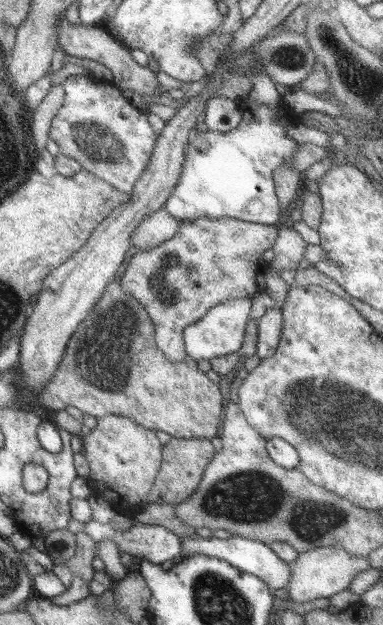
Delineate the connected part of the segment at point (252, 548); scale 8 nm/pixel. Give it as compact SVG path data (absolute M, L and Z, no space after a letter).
M196 534L194 537L182 538L181 544L181 558L190 558L203 554L204 556L224 560L242 572L259 576L261 580L264 580L264 583L267 583L268 587L280 593L283 592L283 589L290 582L292 573L291 565L287 561L280 559L269 544L260 543L259 540L244 539L237 535L230 536L228 539L218 539L216 536L202 537L200 534Z

